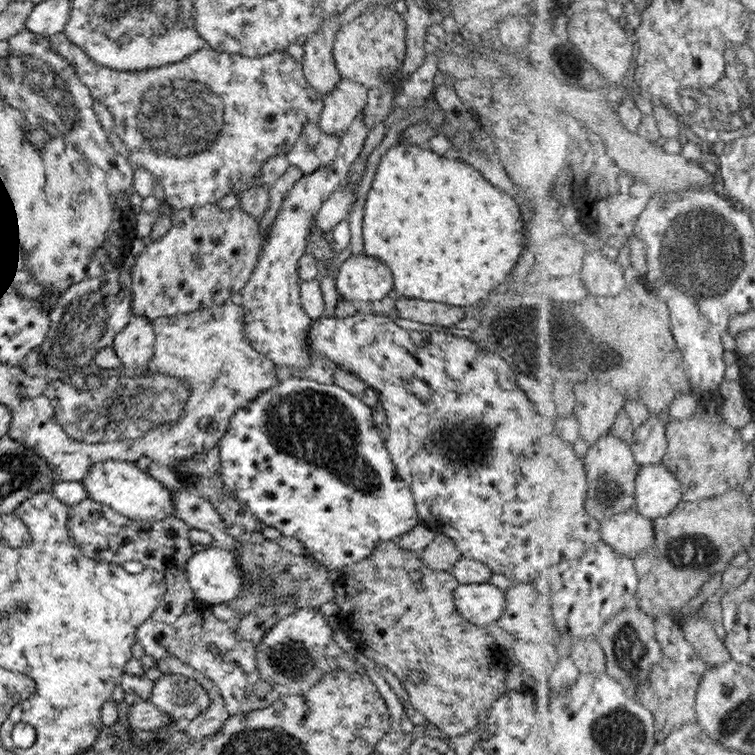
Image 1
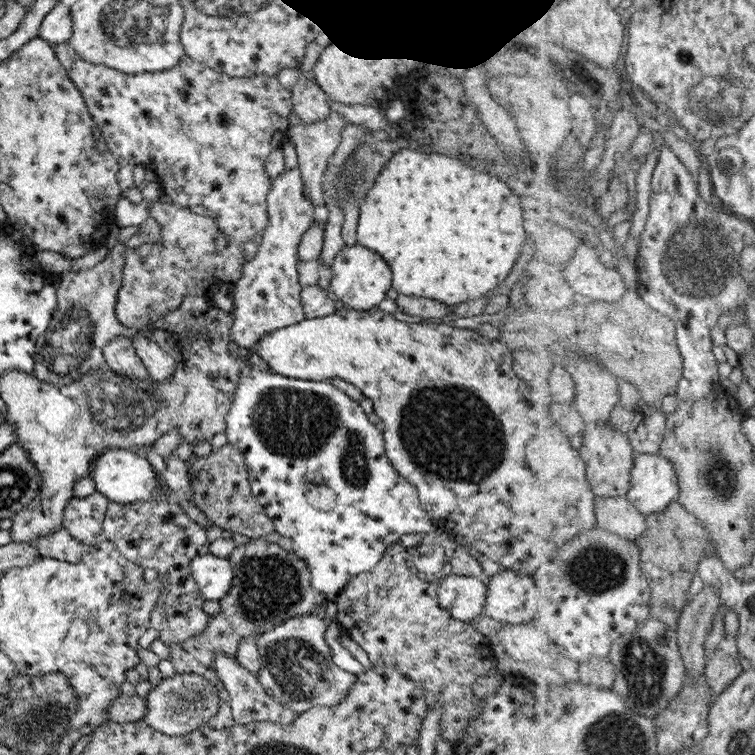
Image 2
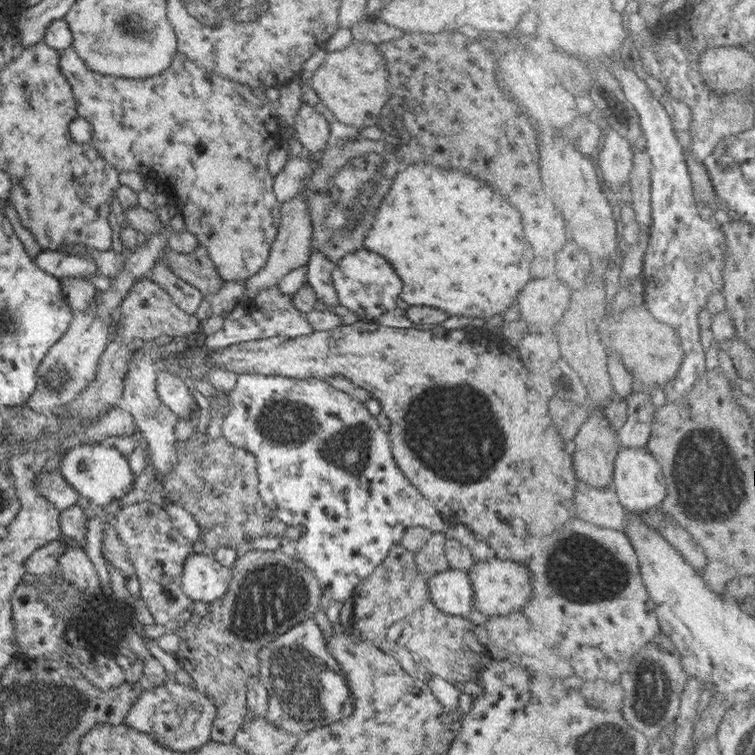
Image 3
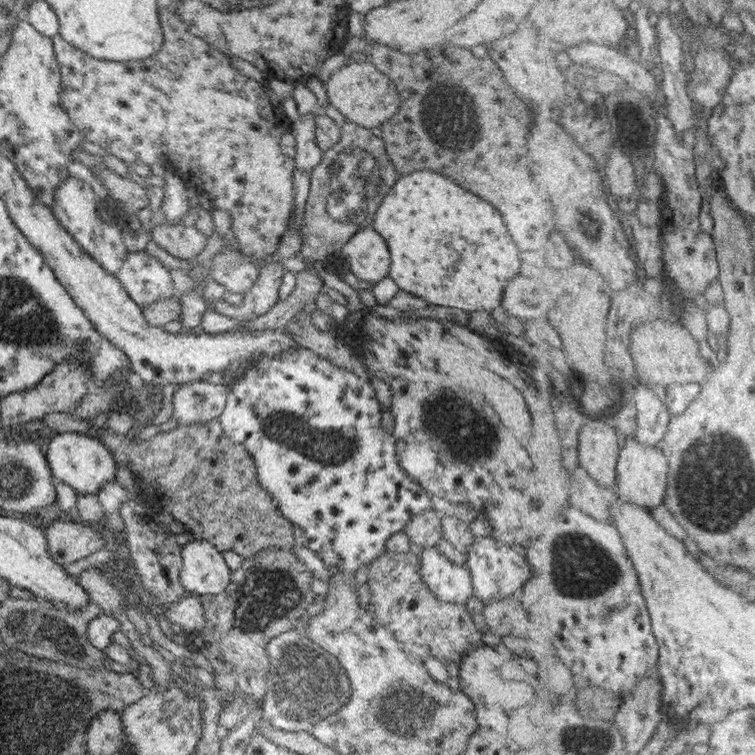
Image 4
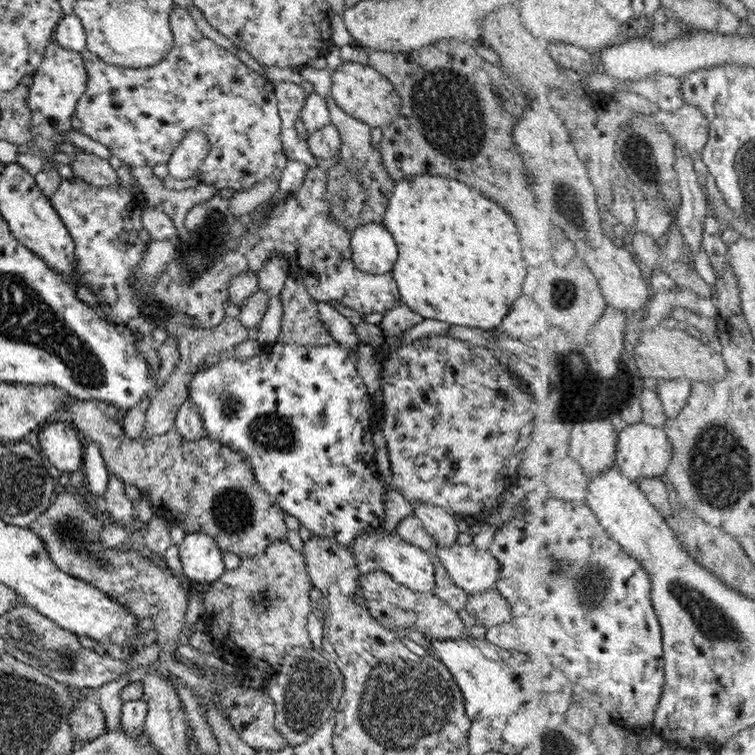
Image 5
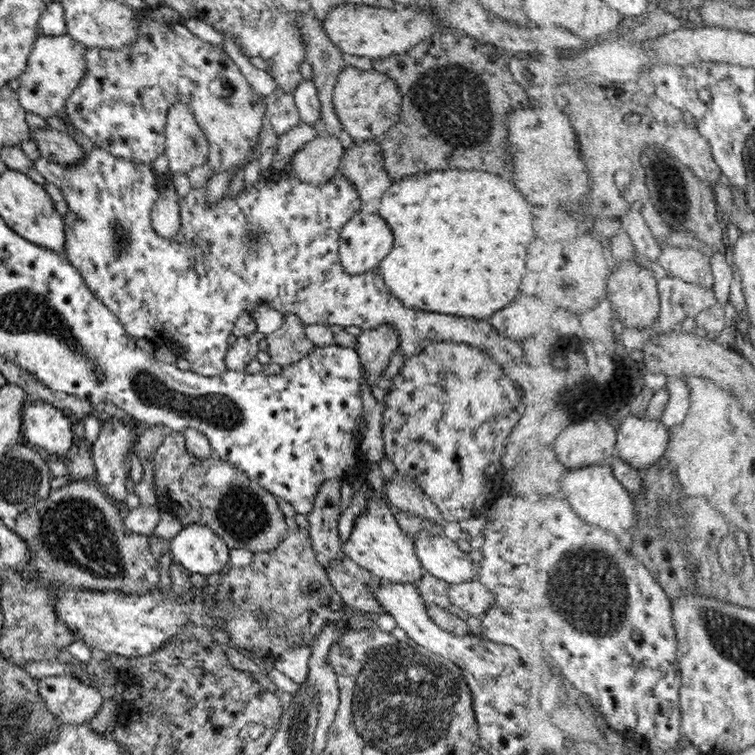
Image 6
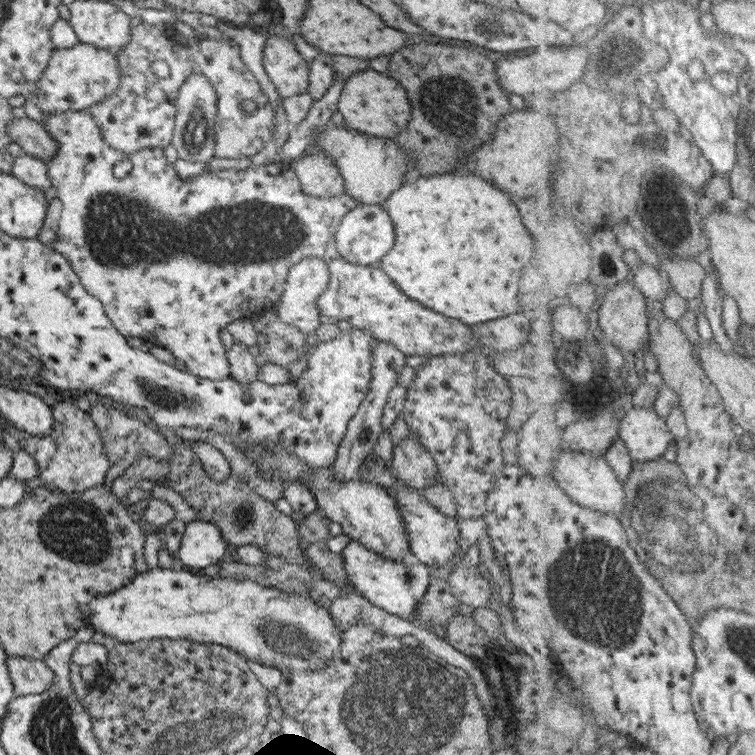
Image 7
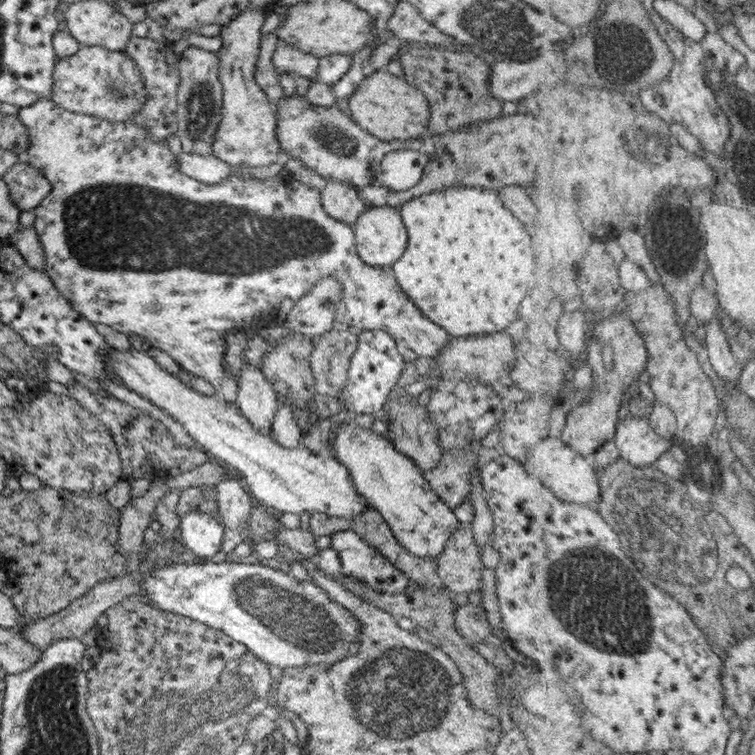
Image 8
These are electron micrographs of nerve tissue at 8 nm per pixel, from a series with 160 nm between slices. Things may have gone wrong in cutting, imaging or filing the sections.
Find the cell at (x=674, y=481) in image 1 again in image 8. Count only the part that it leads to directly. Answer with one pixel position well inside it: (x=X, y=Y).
(x=637, y=442)

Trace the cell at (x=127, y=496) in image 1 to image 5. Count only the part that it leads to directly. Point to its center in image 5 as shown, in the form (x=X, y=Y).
(x=59, y=444)

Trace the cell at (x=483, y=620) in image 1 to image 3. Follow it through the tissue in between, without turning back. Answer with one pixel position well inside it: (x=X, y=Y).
(x=451, y=592)

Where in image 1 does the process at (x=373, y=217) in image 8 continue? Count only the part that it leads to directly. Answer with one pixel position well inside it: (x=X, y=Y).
(x=361, y=279)

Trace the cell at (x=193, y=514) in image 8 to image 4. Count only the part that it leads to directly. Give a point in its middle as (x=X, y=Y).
(x=204, y=573)

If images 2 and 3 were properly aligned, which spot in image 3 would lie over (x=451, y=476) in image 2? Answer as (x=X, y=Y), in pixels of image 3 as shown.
(x=450, y=472)

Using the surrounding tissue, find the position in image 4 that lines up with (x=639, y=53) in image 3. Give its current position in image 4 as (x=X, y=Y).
(x=643, y=44)

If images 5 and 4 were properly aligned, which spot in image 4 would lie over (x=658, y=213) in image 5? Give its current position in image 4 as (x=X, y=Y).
(x=662, y=201)

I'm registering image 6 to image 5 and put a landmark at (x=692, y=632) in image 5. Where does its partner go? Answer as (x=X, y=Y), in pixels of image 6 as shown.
(x=696, y=636)

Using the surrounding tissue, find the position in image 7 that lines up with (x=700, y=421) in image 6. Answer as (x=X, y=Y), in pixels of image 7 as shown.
(x=699, y=425)

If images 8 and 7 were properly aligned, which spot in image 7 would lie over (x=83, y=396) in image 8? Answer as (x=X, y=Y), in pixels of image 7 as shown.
(x=92, y=401)

